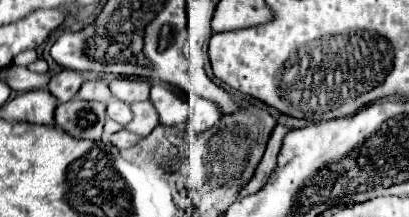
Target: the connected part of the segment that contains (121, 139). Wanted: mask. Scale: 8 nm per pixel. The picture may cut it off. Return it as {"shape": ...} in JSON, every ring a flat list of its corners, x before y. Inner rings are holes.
{"shape":[[123,128,121,132,117,132,117,134,111,136,111,144,117,146,119,150,123,150,123,148,131,148,131,146,135,146,137,142,139,142,139,136,135,136,133,132,125,132,125,128]]}

